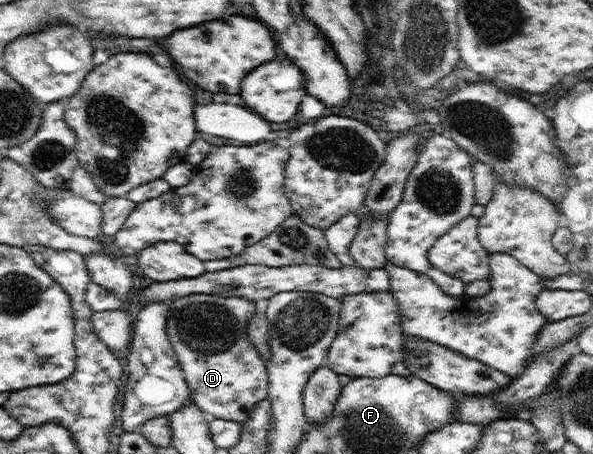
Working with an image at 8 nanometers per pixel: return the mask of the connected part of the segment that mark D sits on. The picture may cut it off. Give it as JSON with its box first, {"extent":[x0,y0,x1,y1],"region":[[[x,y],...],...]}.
{"extent":[167,294,269,422],"region":[[[191,294],[177,297],[167,316],[167,333],[193,401],[210,418],[245,422],[256,405],[268,397],[269,379],[266,363],[247,333],[248,321],[254,316],[259,303],[236,295]]]}

